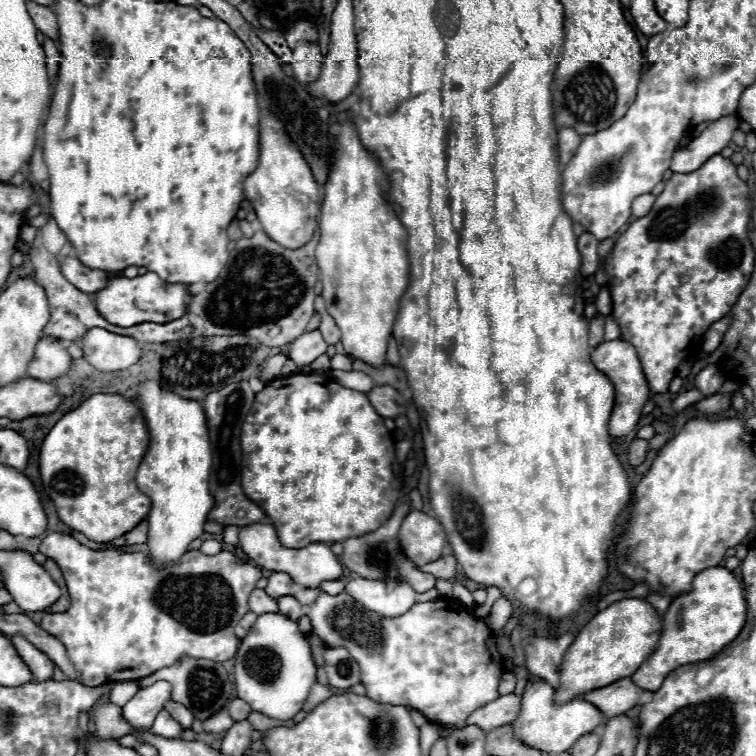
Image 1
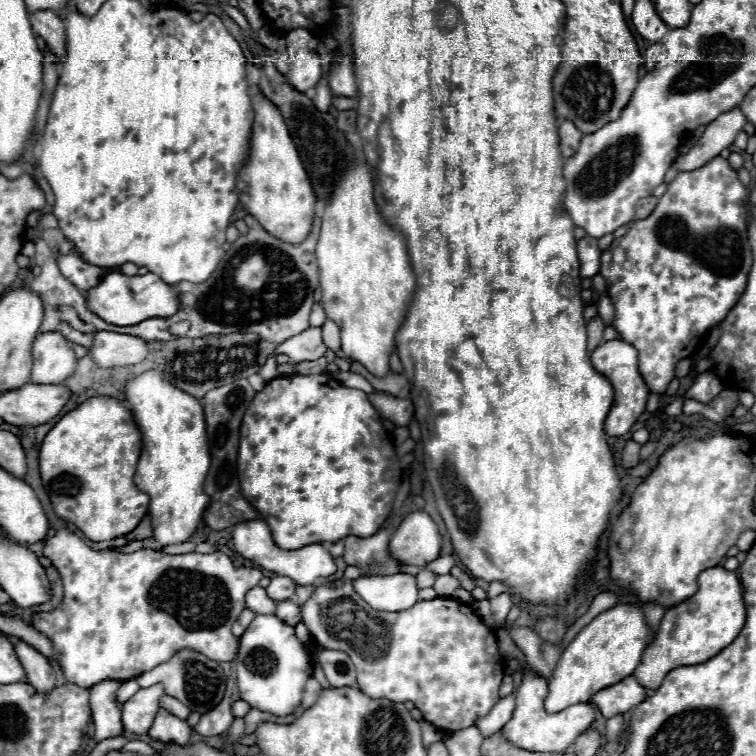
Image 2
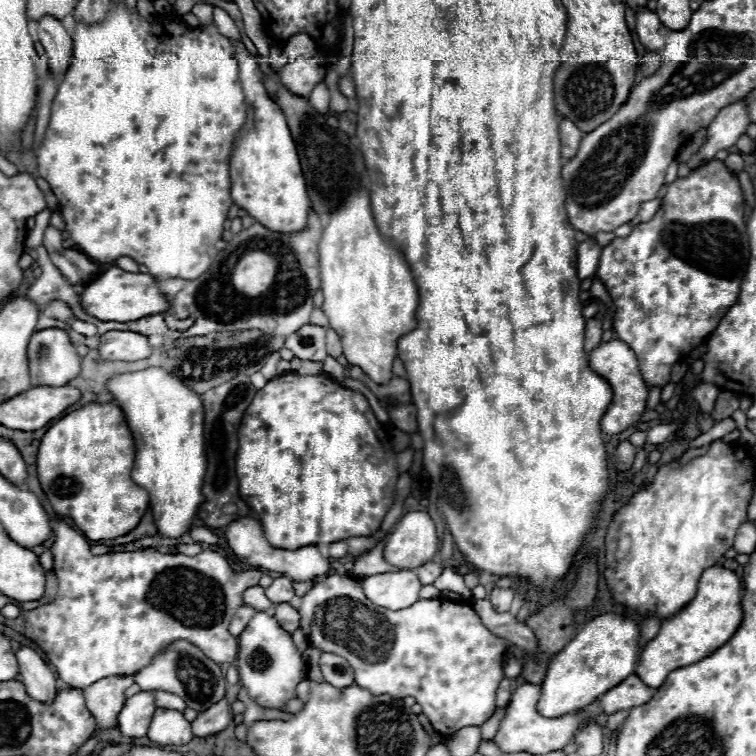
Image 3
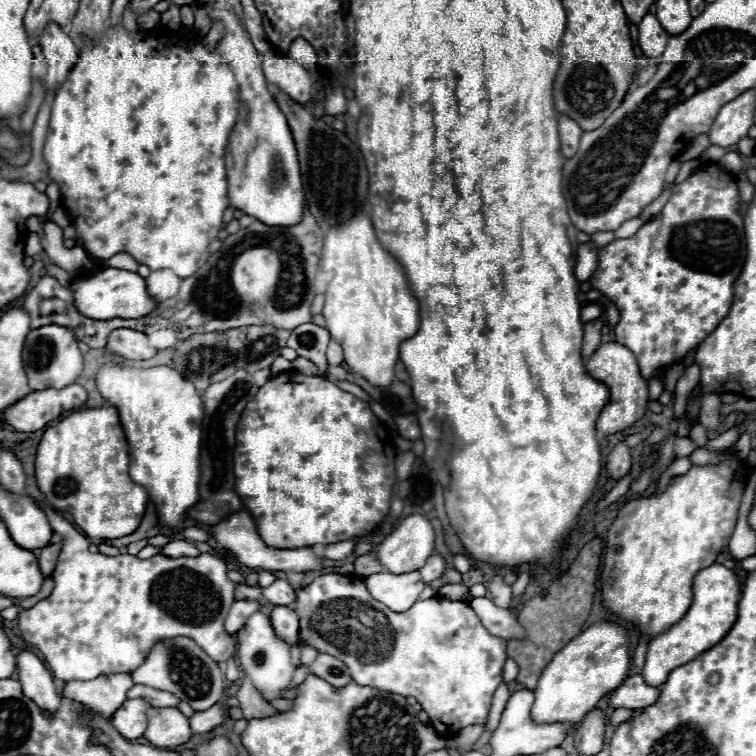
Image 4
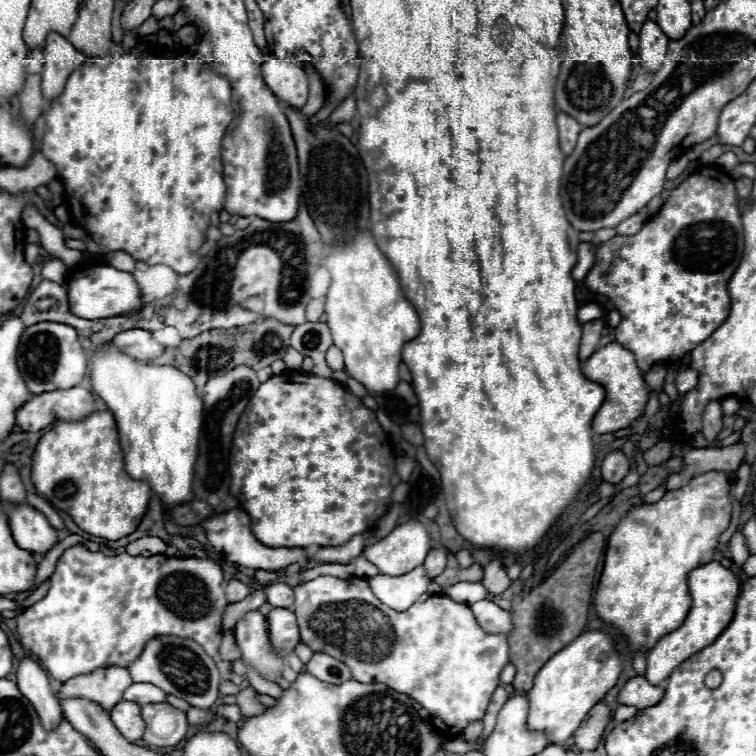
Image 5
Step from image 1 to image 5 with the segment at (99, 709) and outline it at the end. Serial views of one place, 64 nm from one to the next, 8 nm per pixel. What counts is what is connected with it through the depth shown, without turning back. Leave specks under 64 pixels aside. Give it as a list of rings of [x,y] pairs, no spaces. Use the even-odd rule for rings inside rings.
[[[108,666],[108,668],[98,668],[90,674],[80,674],[66,680],[60,688],[60,696],[86,698],[110,710],[122,700],[122,692],[124,688],[128,688],[128,684],[132,684],[132,680],[126,668]]]

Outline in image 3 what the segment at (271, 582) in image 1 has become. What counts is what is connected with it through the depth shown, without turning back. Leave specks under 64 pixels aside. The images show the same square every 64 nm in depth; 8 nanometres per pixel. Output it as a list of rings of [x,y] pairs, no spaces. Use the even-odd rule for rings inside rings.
[[[282,576],[282,578],[274,578],[274,582],[266,588],[266,596],[272,600],[272,604],[284,604],[284,602],[292,602],[294,588],[292,588],[292,580]]]

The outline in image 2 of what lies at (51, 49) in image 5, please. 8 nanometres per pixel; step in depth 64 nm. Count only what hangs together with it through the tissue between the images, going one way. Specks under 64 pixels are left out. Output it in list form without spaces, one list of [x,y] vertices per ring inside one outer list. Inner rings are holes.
[[[40,10],[36,14],[30,14],[32,28],[38,36],[44,38],[46,46],[56,58],[56,64],[64,62],[64,52],[66,52],[66,36],[64,36],[64,22],[60,16],[56,16],[50,10]]]

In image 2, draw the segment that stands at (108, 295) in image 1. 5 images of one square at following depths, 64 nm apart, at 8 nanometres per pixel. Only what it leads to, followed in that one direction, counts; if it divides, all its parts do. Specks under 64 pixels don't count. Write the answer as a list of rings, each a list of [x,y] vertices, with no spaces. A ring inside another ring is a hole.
[[[112,270],[92,288],[92,292],[86,292],[86,304],[88,308],[106,320],[108,324],[116,326],[132,326],[148,318],[168,318],[178,310],[178,292],[166,282],[162,282],[156,274],[144,274],[144,276],[126,276],[120,270]]]

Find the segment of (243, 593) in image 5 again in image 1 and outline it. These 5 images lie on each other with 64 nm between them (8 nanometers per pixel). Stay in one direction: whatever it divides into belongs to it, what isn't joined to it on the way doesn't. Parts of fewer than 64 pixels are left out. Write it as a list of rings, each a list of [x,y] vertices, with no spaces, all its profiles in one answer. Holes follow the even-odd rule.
[[[256,588],[256,590],[250,594],[248,604],[250,604],[250,610],[252,610],[254,614],[278,612],[278,604],[276,604],[276,600],[274,600],[272,596],[268,596],[268,594],[266,594],[264,590],[260,590],[260,588]]]

